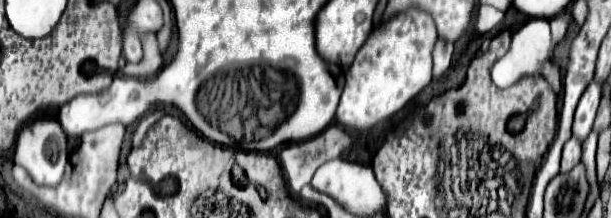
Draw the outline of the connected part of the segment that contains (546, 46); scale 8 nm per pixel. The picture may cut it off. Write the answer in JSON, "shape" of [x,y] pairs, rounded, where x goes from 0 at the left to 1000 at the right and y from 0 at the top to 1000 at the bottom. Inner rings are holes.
{"shape":[[[872,83],[840,156],[830,248],[807,294],[807,385],[817,404],[833,404],[843,394],[853,358],[885,349],[885,321],[902,275],[902,257],[905,257],[905,174],[902,174],[899,92]]]}

